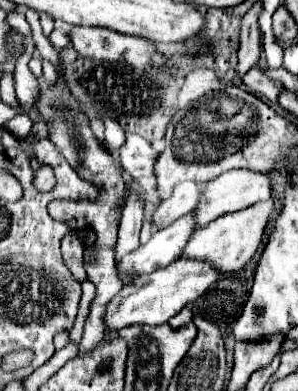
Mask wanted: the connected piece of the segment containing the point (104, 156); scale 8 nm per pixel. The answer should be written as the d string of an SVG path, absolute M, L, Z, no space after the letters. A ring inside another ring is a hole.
M59 79L57 87L51 87L51 89L43 87L39 99L35 101L35 107L39 109L41 117L45 117L49 121L49 139L57 145L57 149L73 165L73 169L79 173L79 177L101 187L101 193L95 201L53 201L53 205L49 205L49 213L53 219L68 224L71 230L91 228L97 235L95 243L91 247L85 247L85 271L87 271L87 277L95 283L97 295L93 299L91 313L87 317L85 331L83 331L83 339L79 343L79 353L83 353L85 349L93 349L93 345L97 345L97 341L103 339L105 325L101 325L101 313L105 313L105 303L109 303L109 297L113 297L113 293L119 293L121 285L123 285L121 279L117 277L117 271L115 271L113 249L115 249L119 219L121 219L121 211L123 211L125 181L121 179L121 173L119 173L117 165L113 163L111 155L101 147L101 141L91 133L89 119L79 109L77 101L65 99L65 97L61 99L61 79ZM89 257L97 257L97 261L89 261Z

